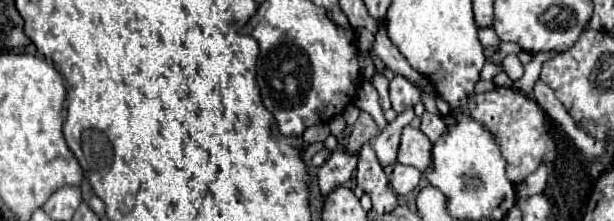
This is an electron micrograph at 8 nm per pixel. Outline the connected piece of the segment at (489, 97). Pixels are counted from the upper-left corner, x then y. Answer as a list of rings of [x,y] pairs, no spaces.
[[[494,88],[484,94],[466,96],[460,102],[458,110],[462,114],[468,114],[482,126],[486,126],[486,130],[494,136],[496,144],[500,146],[500,154],[508,164],[506,174],[508,174],[508,180],[512,180],[512,184],[526,180],[526,176],[530,176],[540,166],[542,160],[550,164],[556,160],[556,146],[554,146],[554,140],[548,136],[544,112],[534,100],[518,94],[516,90]]]

